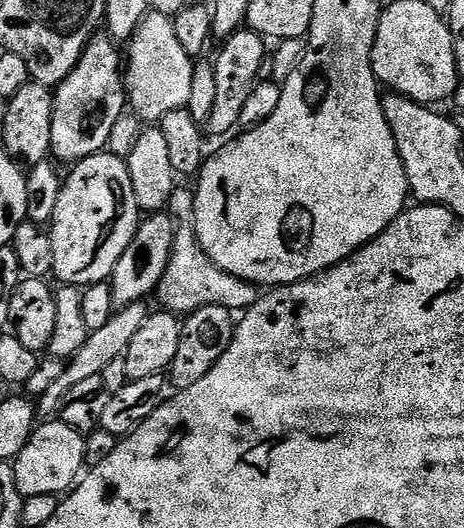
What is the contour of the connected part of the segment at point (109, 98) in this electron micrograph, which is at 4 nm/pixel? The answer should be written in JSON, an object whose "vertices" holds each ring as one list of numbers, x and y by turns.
{"vertices":[[103,32,96,33,77,68,60,86,54,87,54,91,52,155,60,163,76,164,94,154,104,153,113,136,113,127,129,106,125,62,115,39]]}

